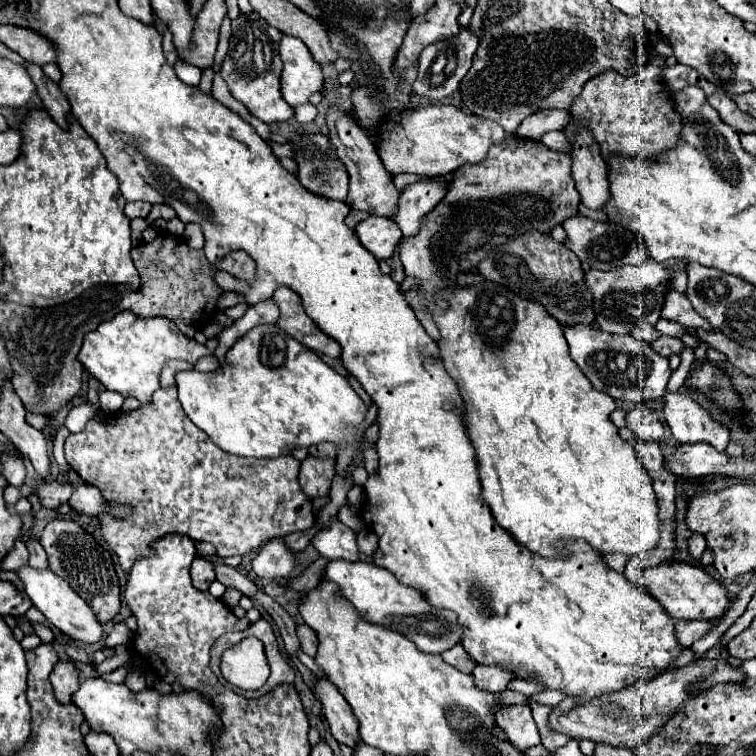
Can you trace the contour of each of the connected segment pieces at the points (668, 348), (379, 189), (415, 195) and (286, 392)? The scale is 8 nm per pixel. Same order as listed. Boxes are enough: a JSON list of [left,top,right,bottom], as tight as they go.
[[653,336,685,358],[327,106,399,218],[393,178,449,236],[175,324,367,458]]

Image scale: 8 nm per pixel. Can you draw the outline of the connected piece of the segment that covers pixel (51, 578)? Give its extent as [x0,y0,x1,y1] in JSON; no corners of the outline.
[17,566,105,644]

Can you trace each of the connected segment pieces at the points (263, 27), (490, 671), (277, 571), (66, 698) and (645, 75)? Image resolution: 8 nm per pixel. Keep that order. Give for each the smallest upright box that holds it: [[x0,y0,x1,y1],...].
[[221,12,293,124],[473,666,517,692],[253,538,293,580],[49,660,79,704],[571,66,681,158]]

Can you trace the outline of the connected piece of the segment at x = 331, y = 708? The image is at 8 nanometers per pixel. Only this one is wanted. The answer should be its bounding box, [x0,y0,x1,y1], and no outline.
[313,678,361,750]

